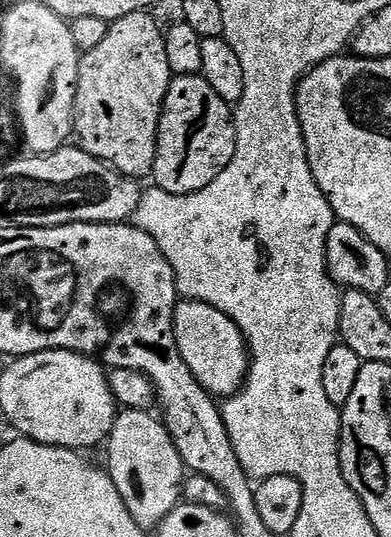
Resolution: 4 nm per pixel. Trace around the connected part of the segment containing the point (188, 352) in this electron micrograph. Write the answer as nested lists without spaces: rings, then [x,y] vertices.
[[[176,301],[173,312],[173,332],[177,340],[177,352],[181,352],[181,360],[185,360],[185,364],[188,366],[189,372],[193,372],[197,384],[201,384],[201,388],[205,388],[208,394],[216,399],[226,400],[243,387],[249,369],[247,342],[243,339],[243,334],[237,328],[237,324],[233,320],[229,320],[229,316],[225,316],[225,312],[204,302]]]

